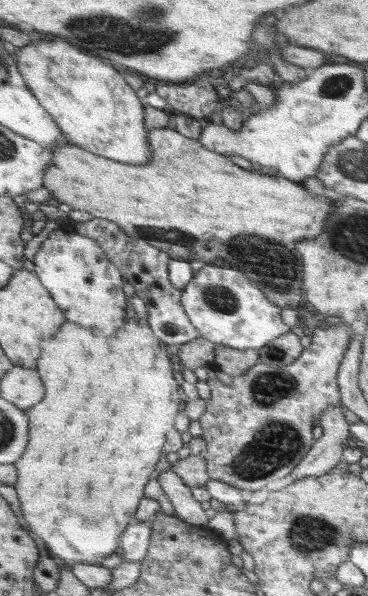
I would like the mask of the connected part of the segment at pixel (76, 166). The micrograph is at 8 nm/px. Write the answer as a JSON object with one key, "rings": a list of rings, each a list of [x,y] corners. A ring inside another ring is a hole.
{"rings":[[[173,126],[148,129],[148,143],[151,145],[153,159],[145,165],[111,161],[77,145],[53,148],[55,159],[52,167],[45,173],[44,186],[55,192],[53,199],[56,199],[56,203],[66,203],[75,210],[89,211],[95,217],[115,222],[126,234],[145,238],[149,245],[166,252],[170,259],[187,262],[196,259],[196,251],[194,245],[191,245],[192,240],[178,240],[183,237],[183,233],[197,239],[217,237],[225,241],[237,235],[243,235],[242,241],[245,241],[245,237],[265,237],[277,241],[279,237],[279,245],[287,245],[287,249],[293,249],[297,241],[315,239],[323,231],[325,219],[335,210],[333,203],[341,198],[331,192],[325,196],[313,196],[301,183],[296,184],[279,175],[271,176],[241,168],[225,158],[224,154],[210,151],[197,140],[180,134]]]}

